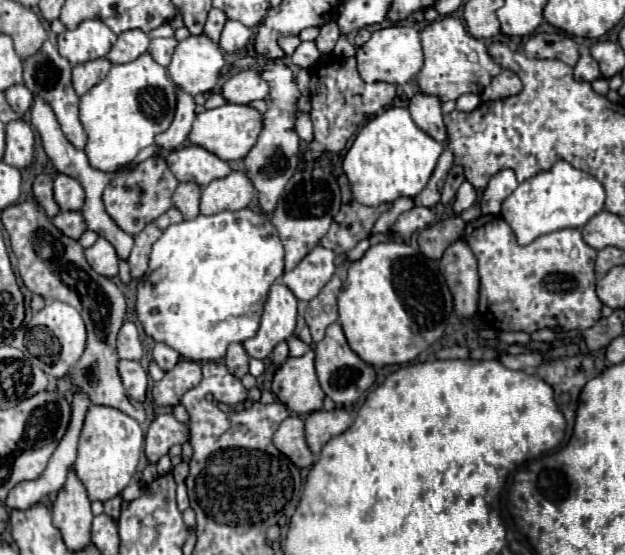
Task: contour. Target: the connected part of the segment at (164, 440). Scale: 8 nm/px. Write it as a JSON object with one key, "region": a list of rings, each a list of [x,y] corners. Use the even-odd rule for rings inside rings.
{"region":[[[162,413],[158,415],[146,433],[146,457],[148,461],[156,463],[162,455],[166,455],[170,451],[172,445],[178,443],[186,443],[190,439],[188,429],[184,427],[184,423],[176,421],[176,417],[172,413]]]}

